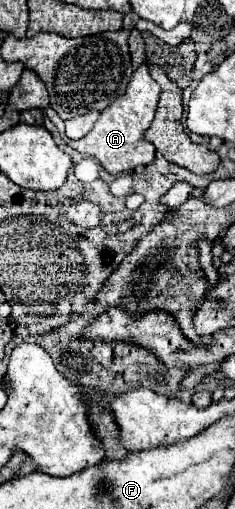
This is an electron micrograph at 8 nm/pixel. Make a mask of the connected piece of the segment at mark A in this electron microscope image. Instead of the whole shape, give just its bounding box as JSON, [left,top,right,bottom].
[66,64,160,176]

